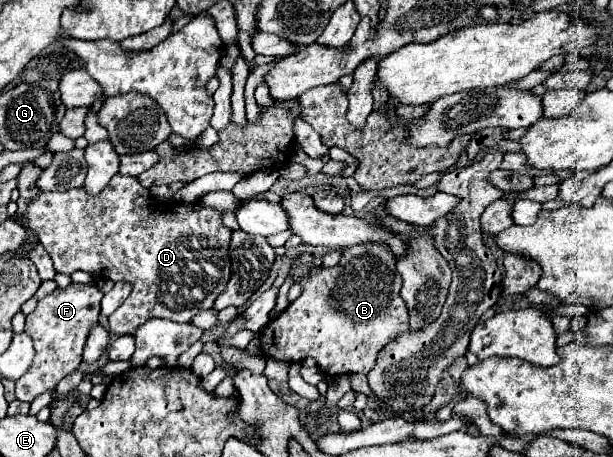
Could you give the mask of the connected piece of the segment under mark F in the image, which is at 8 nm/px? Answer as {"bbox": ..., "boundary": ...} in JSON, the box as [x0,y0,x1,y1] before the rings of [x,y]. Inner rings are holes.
{"bbox":[16,283,102,403],"boundary":[[[70,283],[66,289],[56,287],[50,295],[38,301],[36,309],[30,315],[26,315],[24,331],[32,337],[36,355],[32,359],[28,373],[24,373],[24,377],[16,381],[18,401],[30,403],[36,395],[48,389],[54,389],[68,373],[78,369],[82,361],[82,349],[86,343],[86,337],[92,325],[98,323],[100,301],[102,301],[102,291],[96,285]]]}

